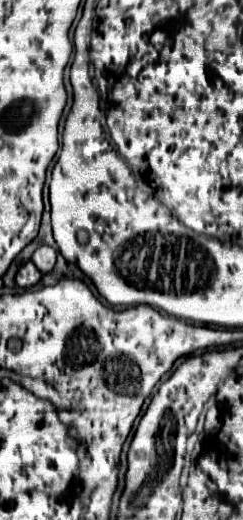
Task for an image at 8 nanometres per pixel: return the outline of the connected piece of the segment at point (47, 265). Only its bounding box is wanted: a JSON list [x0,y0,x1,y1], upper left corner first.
[31,245,57,273]

